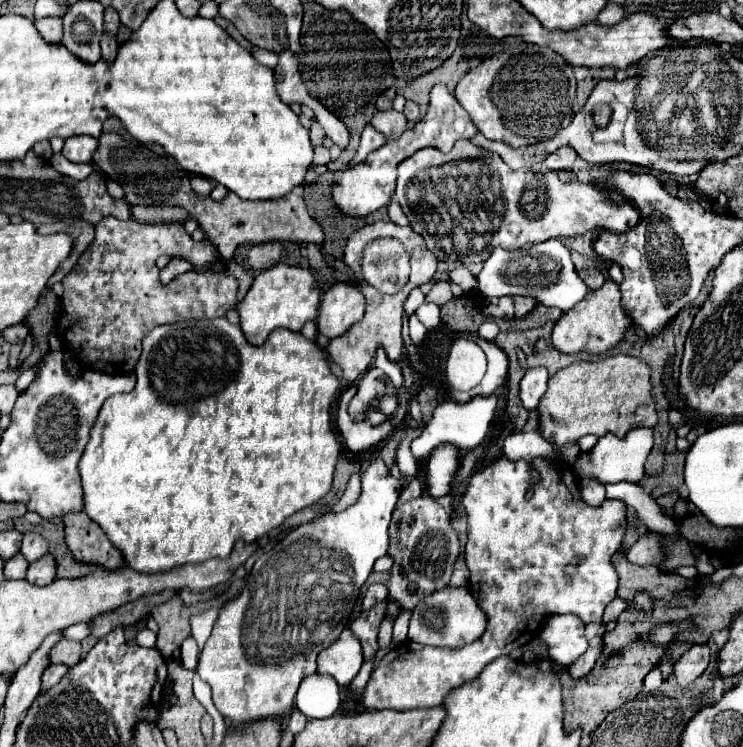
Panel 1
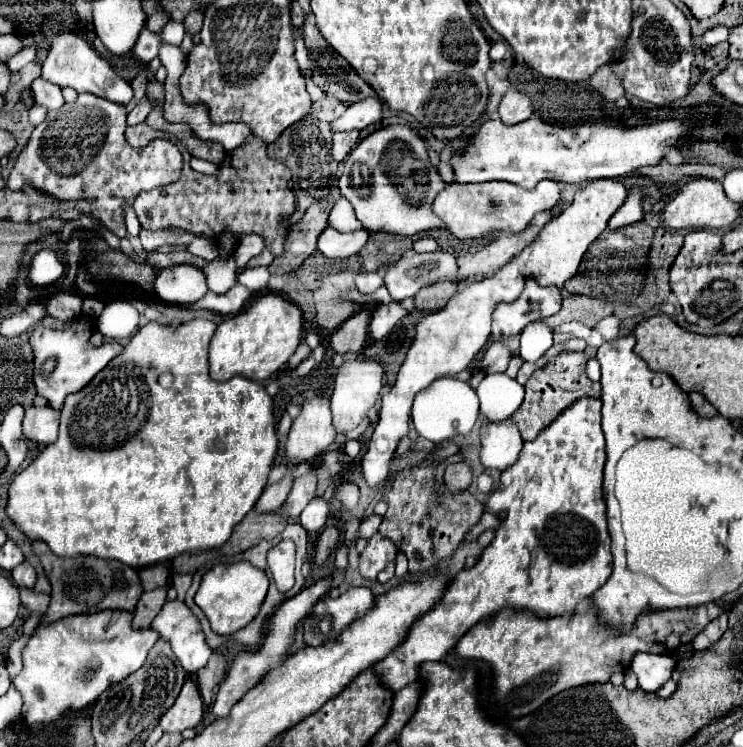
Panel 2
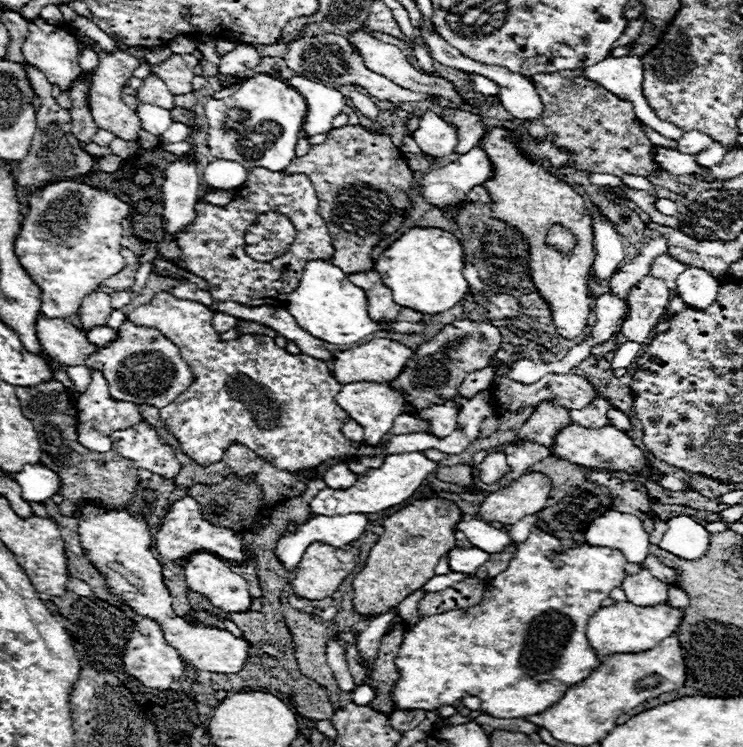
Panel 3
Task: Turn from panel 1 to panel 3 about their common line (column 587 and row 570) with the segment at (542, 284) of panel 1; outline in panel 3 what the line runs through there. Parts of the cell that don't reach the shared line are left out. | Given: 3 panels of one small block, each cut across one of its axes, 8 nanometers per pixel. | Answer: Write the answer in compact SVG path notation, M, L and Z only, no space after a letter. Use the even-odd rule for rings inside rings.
M356 512L356 514L336 514L336 516L310 516L304 524L290 524L290 526L286 528L284 536L282 536L282 538L278 540L278 544L276 544L274 554L278 556L280 564L282 564L288 572L294 572L294 570L298 568L300 560L302 560L304 550L306 550L312 542L320 540L320 542L324 542L324 544L330 544L330 546L340 548L340 546L346 546L346 544L358 540L358 536L360 536L362 532L366 532L366 526L368 526L368 524L370 524L370 522L368 522L366 514L358 514L358 512Z

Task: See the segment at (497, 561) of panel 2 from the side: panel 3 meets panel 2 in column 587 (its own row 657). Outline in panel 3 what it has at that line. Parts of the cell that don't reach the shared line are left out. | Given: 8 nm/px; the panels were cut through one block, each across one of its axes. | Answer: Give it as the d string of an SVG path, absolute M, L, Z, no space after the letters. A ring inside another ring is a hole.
M532 528L530 536L524 542L516 544L516 552L514 552L508 568L504 572L500 572L498 576L484 582L484 596L482 596L478 606L466 608L462 612L444 612L444 614L422 618L416 626L412 626L404 634L404 640L402 640L398 658L396 658L400 680L392 690L392 700L396 704L396 710L432 710L432 708L440 708L440 706L446 706L446 704L454 704L454 702L458 702L466 696L478 696L482 700L480 710L484 714L494 716L494 718L524 718L524 716L544 712L546 708L556 704L568 688L572 688L574 684L588 678L600 666L600 658L598 658L596 650L590 646L590 642L586 638L586 624L592 618L592 614L602 608L602 600L608 598L610 592L622 584L626 564L628 562L626 562L624 554L614 550L614 548L602 548L602 546L588 546L586 544L586 546L562 550L562 544L560 544L558 538L554 538L552 534L548 534L544 530Z

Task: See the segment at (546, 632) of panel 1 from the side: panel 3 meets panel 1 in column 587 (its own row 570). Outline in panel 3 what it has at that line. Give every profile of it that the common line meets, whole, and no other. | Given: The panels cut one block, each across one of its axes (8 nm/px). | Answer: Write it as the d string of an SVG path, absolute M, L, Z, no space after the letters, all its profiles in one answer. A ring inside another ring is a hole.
M640 568L638 574L626 576L620 588L626 592L628 602L636 606L654 606L668 600L668 584L654 578L646 568Z

